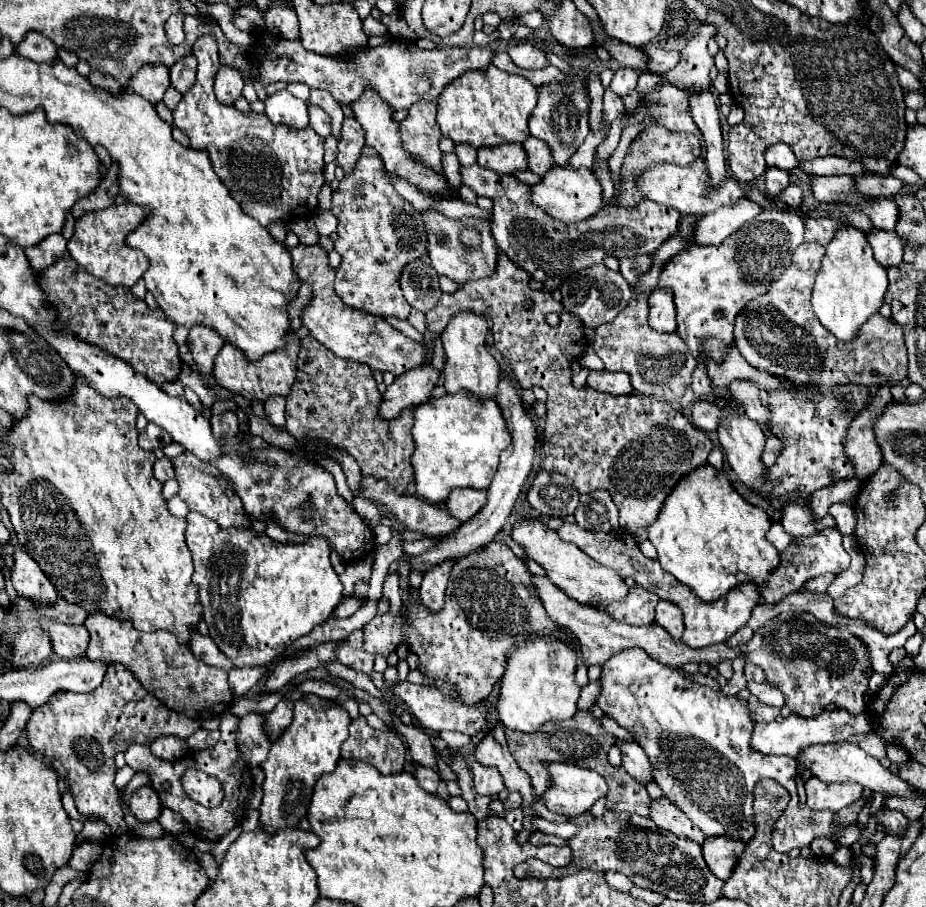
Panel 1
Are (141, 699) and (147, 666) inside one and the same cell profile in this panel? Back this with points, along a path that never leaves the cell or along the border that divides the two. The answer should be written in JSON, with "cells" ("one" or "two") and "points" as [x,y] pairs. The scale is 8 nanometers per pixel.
{"cells":"two","points":[[109,664],[120,663],[125,665],[134,673],[136,679],[146,688],[146,691],[151,693],[158,701],[164,703],[168,709],[201,722]]}

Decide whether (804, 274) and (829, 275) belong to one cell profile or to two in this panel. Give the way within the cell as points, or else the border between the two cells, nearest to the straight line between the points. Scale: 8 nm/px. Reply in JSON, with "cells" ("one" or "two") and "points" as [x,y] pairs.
{"cells":"two","points":[[825,248],[820,272],[815,280],[811,302],[814,313],[827,330]]}

